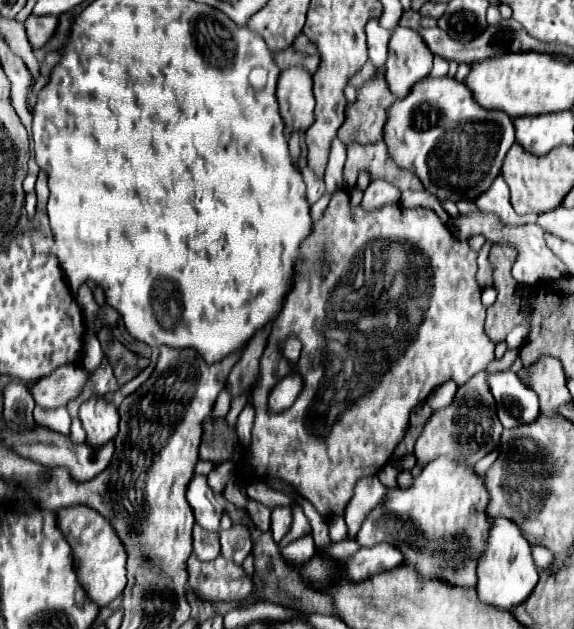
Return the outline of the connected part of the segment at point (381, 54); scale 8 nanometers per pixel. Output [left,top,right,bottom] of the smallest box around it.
[365,18,391,66]

